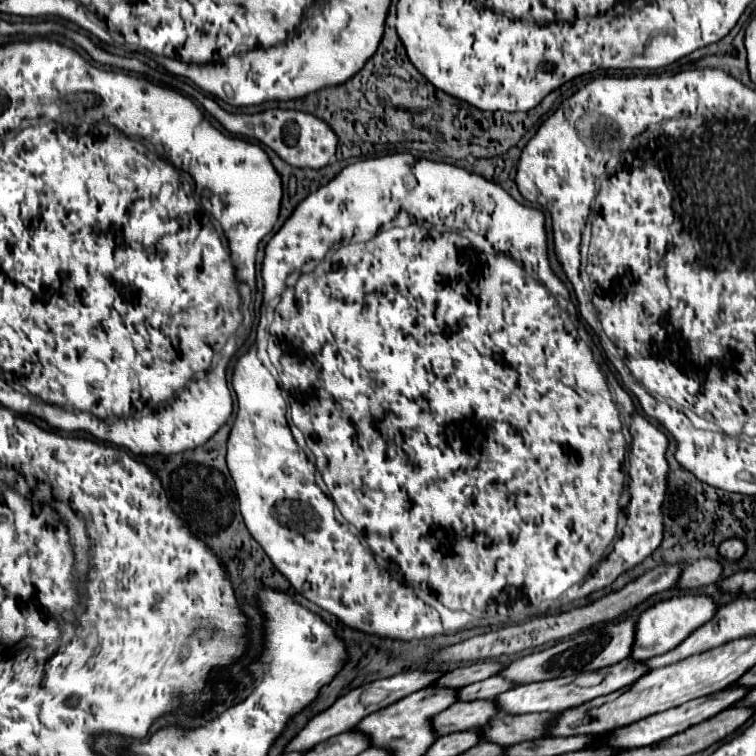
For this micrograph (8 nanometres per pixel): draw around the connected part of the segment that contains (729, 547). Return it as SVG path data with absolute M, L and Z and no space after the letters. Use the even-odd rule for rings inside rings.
M737 537L723 541L723 543L721 543L721 547L719 547L721 557L725 557L725 559L733 559L733 561L741 559L741 557L745 555L745 551L747 551L745 541L743 541L743 539L737 539Z

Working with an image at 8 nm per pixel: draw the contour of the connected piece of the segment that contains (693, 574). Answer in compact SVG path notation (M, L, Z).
M699 559L685 567L685 573L681 575L679 585L689 589L703 587L703 585L715 583L721 573L723 573L723 565L719 559Z

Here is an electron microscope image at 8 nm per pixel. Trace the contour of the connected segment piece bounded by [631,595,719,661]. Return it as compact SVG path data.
M677 595L665 601L659 601L657 605L649 607L637 621L637 635L635 635L635 645L631 657L637 661L647 661L649 657L657 657L659 653L667 653L669 649L677 647L697 625L703 625L717 613L719 603L713 597L707 595Z

